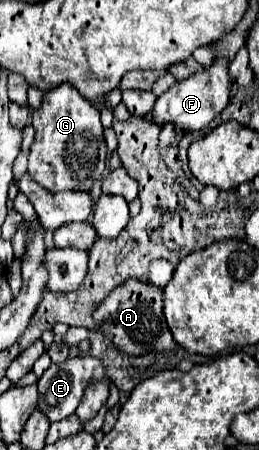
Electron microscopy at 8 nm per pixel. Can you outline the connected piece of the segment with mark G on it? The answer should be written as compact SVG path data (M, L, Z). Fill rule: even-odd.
M62 83L50 93L44 93L40 109L32 113L32 127L36 129L36 137L28 155L28 175L46 191L90 191L102 179L108 149L100 111L70 83Z

